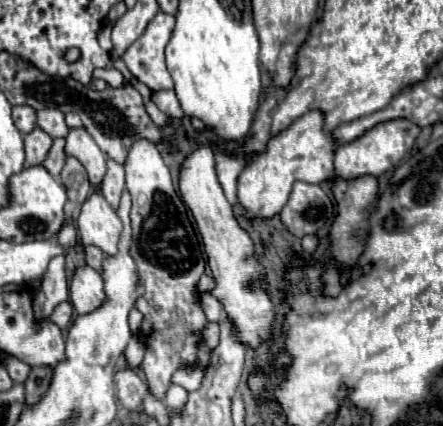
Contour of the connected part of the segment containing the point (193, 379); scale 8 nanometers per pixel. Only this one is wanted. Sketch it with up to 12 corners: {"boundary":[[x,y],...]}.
{"boundary":[[180,369],[172,381],[186,391],[196,391],[202,385],[204,371]]}

